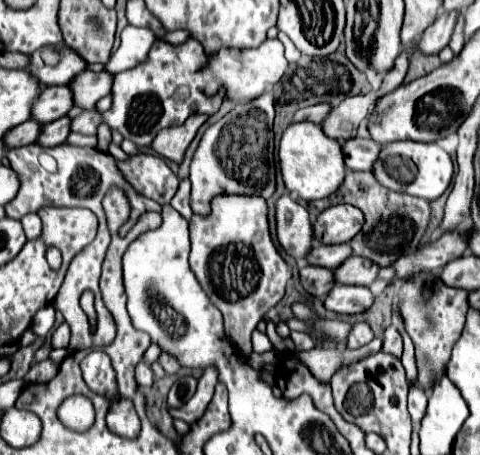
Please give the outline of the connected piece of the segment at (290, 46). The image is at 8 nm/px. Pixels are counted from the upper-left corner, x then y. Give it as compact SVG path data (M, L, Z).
M279 32L279 40L281 40L283 46L285 46L285 56L287 56L287 60L289 60L289 62L297 62L297 60L299 60L299 50L297 50L295 44L291 42L291 38L287 38L287 34Z

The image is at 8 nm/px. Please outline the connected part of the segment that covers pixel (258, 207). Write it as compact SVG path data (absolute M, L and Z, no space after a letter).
M221 194L211 202L211 216L193 216L189 264L209 300L223 312L225 332L239 354L253 352L251 332L283 296L291 270L277 252L267 220L267 202L261 196Z

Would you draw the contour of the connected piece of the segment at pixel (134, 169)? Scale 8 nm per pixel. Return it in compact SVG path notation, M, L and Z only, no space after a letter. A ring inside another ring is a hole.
M137 154L129 156L127 162L117 162L117 166L143 196L159 204L171 202L179 178L173 174L173 170L165 164L163 158L151 154Z

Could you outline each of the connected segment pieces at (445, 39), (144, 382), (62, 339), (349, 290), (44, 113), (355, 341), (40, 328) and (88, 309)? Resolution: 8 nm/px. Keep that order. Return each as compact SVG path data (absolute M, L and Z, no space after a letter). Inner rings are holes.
M441 12L437 20L417 40L417 54L431 56L431 54L437 54L441 48L445 48L449 44L457 16L459 12Z
M147 362L137 364L137 382L141 388L151 388L153 386L153 370Z
M61 324L61 326L55 330L55 334L52 335L51 344L55 349L67 349L69 346L69 326L67 326L67 324Z
M335 284L325 298L325 308L339 314L361 314L373 304L375 296L365 286Z
M47 86L33 104L33 120L45 124L53 122L55 118L67 116L73 106L75 100L69 86Z
M355 322L351 328L351 334L347 338L347 346L349 348L361 348L363 344L369 344L373 340L373 330L367 322Z
M49 304L45 308L41 308L35 318L33 318L33 324L31 324L31 330L37 334L37 336L45 336L55 324L55 308Z
M84 292L80 299L80 305L84 312L89 316L89 320L96 321L96 312L94 309L94 295L91 292Z

